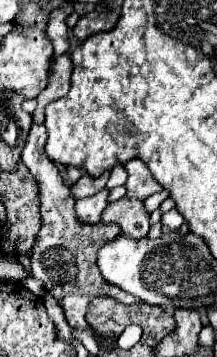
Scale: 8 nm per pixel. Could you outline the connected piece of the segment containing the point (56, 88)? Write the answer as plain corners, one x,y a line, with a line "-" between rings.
60,55
60,57
54,57
52,65
50,65
50,71
48,71
48,85
46,89
36,97
36,111
32,113
32,121
34,123
44,123
44,107
58,99
58,97
64,97
70,89
70,75
72,75
72,61
68,55

